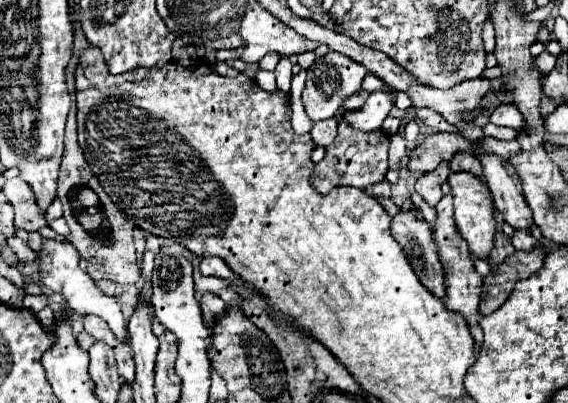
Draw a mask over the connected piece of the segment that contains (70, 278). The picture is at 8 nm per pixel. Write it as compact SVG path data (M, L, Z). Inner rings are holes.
M42 239L42 251L38 253L38 275L40 275L40 281L64 295L68 307L74 311L74 313L80 313L80 315L90 315L90 313L96 313L98 317L102 317L108 327L112 329L112 333L122 339L122 341L128 341L128 335L124 333L126 331L126 323L124 323L124 317L122 317L122 311L120 311L120 305L116 301L116 297L106 297L98 287L96 283L90 279L88 273L84 273L80 269L80 259L78 259L78 251L72 243L66 243L66 241L56 241L56 239Z

